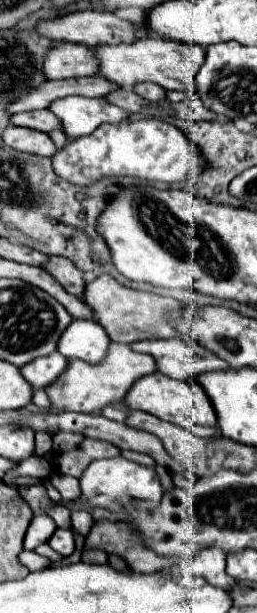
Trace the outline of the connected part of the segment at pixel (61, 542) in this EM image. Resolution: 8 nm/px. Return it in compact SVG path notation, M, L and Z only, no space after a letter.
M56 529L54 535L50 537L48 545L50 545L56 553L68 557L68 555L72 555L74 549L76 549L76 539L74 539L74 533L72 533L70 529Z

